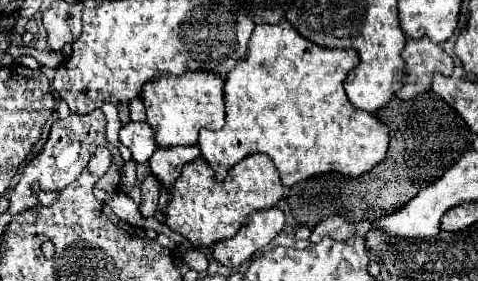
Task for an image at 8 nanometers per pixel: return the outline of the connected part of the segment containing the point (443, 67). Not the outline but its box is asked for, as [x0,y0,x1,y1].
[400,38,454,100]

